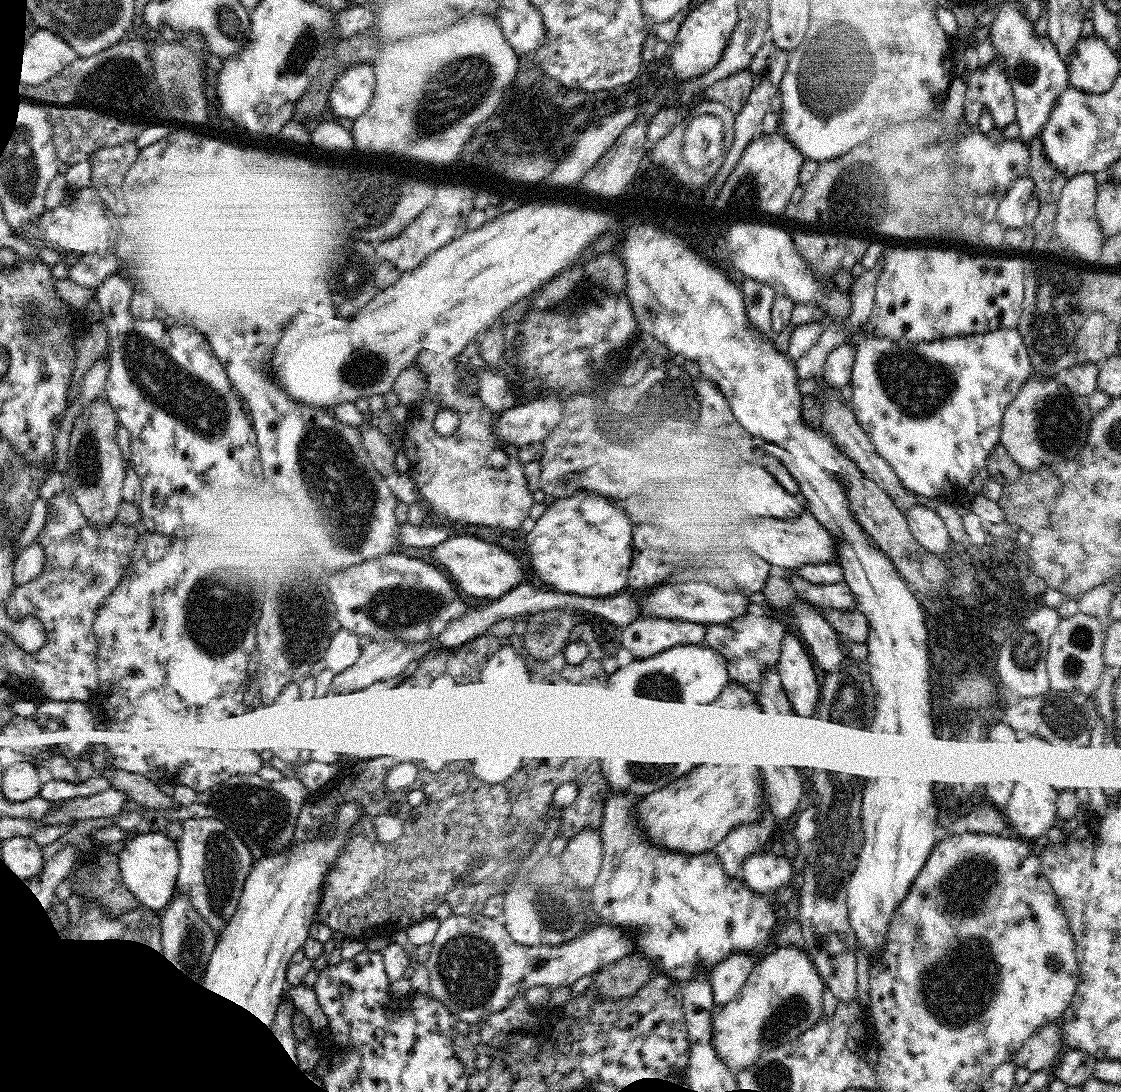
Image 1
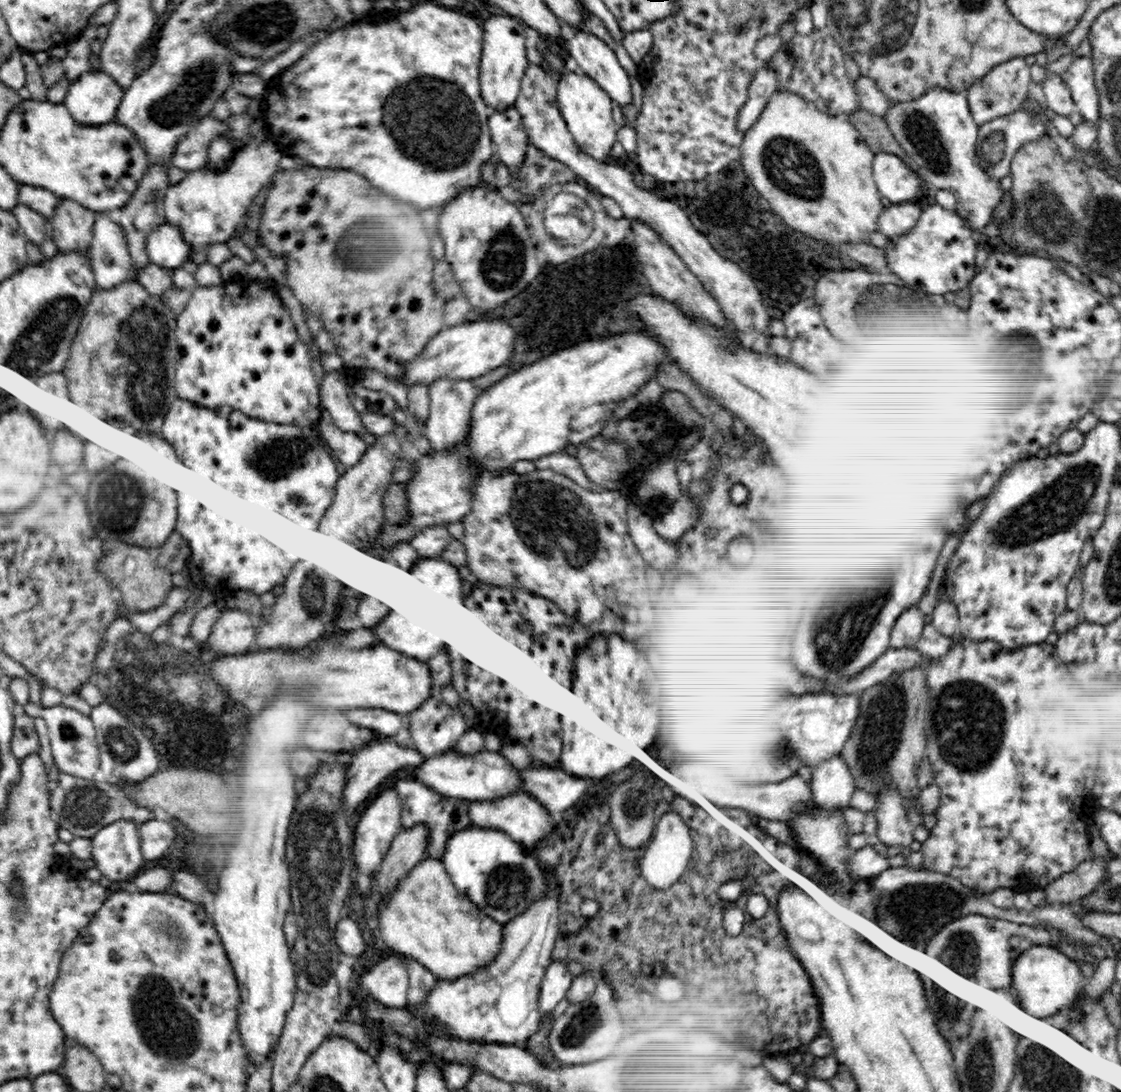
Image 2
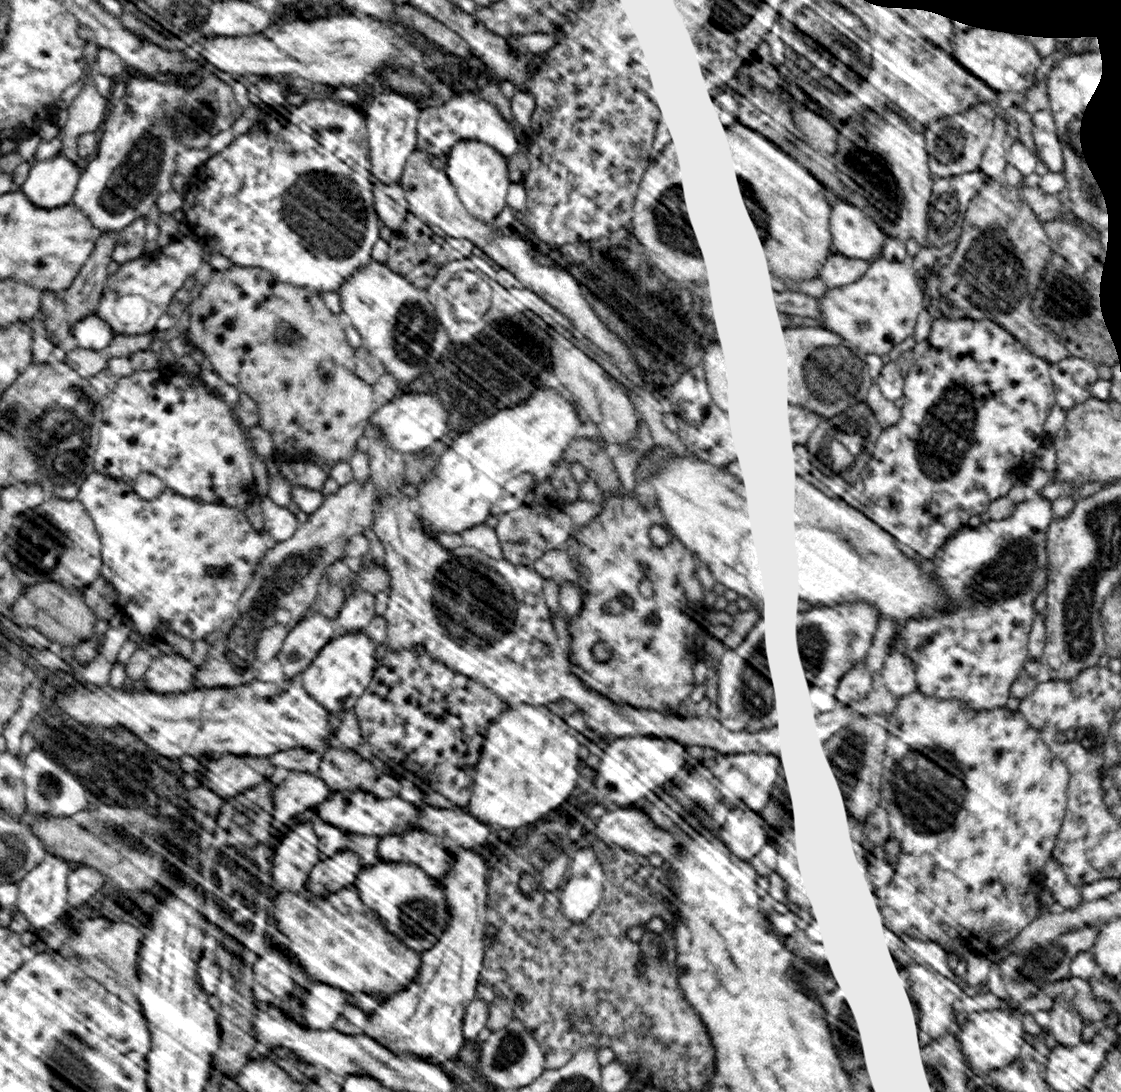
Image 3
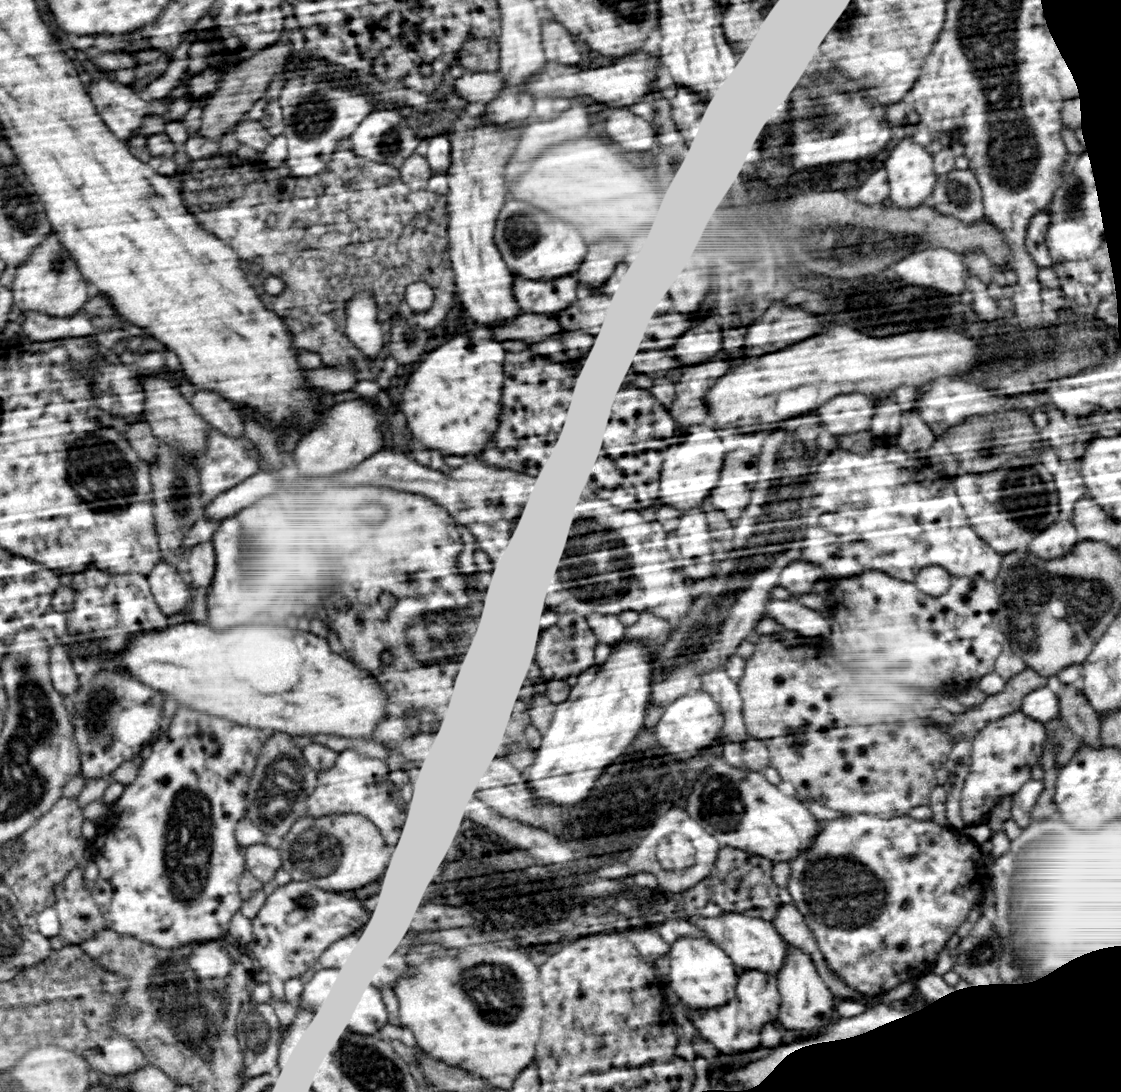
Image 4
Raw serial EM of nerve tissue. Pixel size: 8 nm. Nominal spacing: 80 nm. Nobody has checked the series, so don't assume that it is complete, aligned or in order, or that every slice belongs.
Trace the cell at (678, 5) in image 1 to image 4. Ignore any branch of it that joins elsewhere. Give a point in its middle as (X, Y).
(734, 1028)

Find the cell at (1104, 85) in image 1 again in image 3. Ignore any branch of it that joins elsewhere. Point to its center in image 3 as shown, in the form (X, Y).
(49, 184)

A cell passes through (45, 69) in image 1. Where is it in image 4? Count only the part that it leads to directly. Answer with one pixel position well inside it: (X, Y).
(50, 1073)

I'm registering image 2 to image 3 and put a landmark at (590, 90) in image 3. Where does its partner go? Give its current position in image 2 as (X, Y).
(693, 37)

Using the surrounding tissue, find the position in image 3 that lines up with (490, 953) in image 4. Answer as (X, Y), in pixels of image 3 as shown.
(669, 257)

